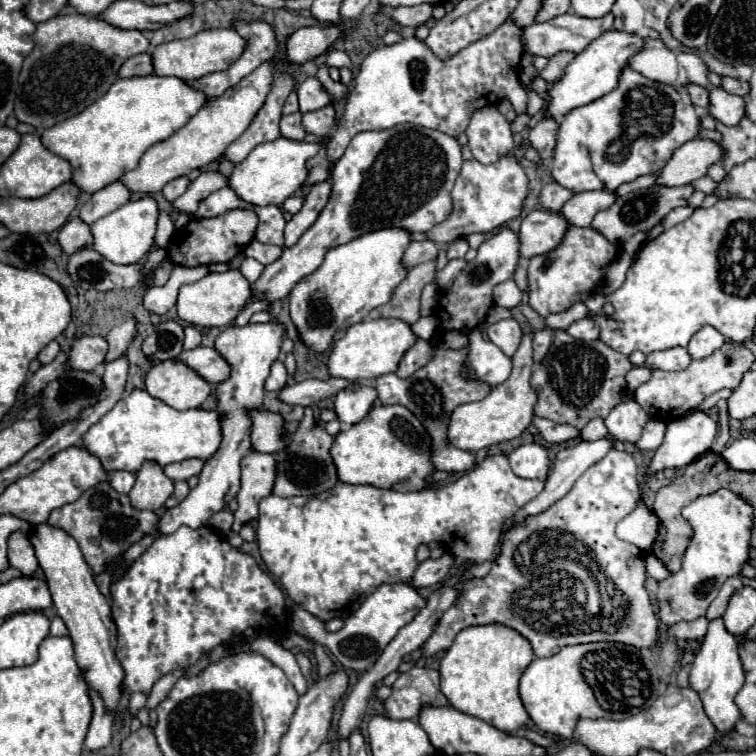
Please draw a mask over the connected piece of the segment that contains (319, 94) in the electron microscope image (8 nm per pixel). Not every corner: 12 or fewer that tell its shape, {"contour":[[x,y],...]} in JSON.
{"contour":[[306,78],[298,88],[300,112],[330,104],[318,78]]}

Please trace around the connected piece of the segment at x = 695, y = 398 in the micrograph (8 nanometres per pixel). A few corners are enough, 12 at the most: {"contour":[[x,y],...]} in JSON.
{"contour":[[726,342],[680,372],[654,370],[634,400],[672,422],[722,388],[754,364]]}

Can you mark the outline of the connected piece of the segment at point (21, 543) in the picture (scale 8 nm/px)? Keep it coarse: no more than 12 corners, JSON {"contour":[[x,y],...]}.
{"contour":[[20,532],[8,540],[8,560],[22,576],[38,570],[34,548]]}

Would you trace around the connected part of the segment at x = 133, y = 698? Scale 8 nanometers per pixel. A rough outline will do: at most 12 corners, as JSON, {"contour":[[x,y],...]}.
{"contour":[[144,692],[130,694],[130,708],[132,716],[146,706],[148,694]]}

